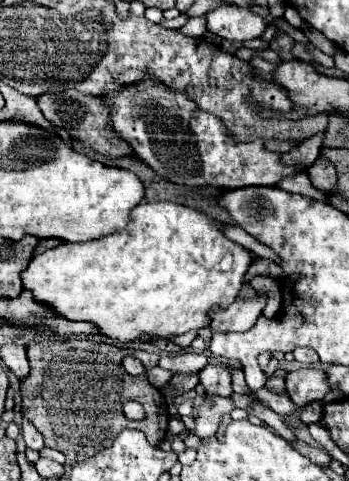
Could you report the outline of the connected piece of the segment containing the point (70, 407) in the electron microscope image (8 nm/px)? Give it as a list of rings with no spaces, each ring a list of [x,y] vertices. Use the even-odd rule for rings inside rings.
[[[77,337],[41,341],[27,347],[31,373],[21,381],[23,413],[43,435],[45,447],[57,449],[69,463],[77,463],[107,447],[109,441],[127,427],[143,431],[151,445],[159,445],[165,439],[169,421],[165,397],[147,381],[147,373],[133,377],[121,367],[121,359],[125,355],[137,357],[145,365],[145,371],[159,361],[159,355],[155,353]],[[131,399],[143,405],[145,419],[133,421],[125,417],[123,405]]]

